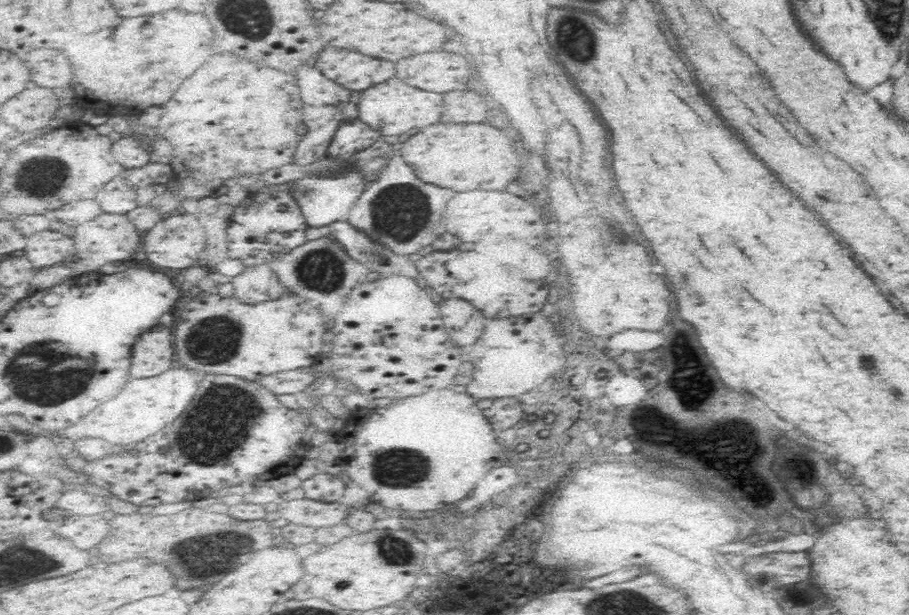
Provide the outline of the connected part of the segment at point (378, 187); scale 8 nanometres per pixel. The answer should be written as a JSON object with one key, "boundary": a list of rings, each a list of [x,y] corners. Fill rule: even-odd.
{"boundary":[[[390,156],[385,164],[384,168],[380,168],[376,180],[368,184],[360,206],[349,210],[347,221],[397,255],[408,257],[414,252],[420,254],[422,250],[428,250],[428,246],[446,230],[442,210],[452,194],[446,188],[422,182],[402,160],[402,156]]]}

